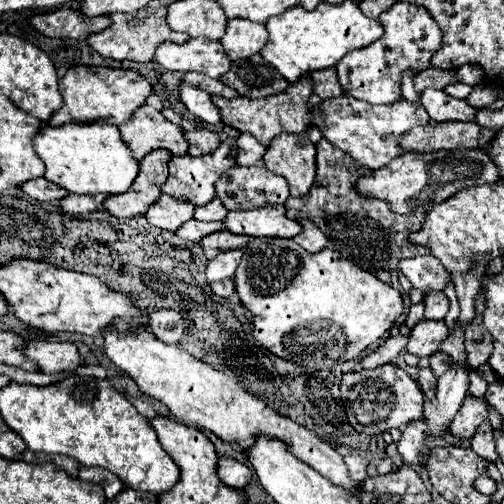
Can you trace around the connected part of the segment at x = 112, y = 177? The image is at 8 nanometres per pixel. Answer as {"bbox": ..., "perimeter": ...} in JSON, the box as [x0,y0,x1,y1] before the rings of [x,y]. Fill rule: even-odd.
{"bbox":[33,122,139,194],"perimeter":[[[69,122],[57,128],[45,124],[33,136],[33,148],[45,162],[43,176],[69,194],[121,194],[133,184],[139,168],[139,162],[125,148],[119,128],[107,122]]]}

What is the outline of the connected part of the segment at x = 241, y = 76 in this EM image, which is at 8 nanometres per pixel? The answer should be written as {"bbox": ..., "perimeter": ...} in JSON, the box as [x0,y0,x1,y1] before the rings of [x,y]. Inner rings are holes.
{"bbox":[219,54,289,100],"perimeter":[[[261,54],[231,62],[229,72],[225,72],[219,80],[237,90],[237,94],[255,100],[277,94],[289,86],[289,82],[261,58]]]}

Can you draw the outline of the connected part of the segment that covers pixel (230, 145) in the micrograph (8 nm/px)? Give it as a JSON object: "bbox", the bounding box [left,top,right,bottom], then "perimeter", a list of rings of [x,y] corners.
{"bbox":[161,136,237,206],"perimeter":[[[223,136],[219,148],[205,154],[205,156],[199,156],[199,158],[193,158],[189,154],[173,156],[167,164],[169,166],[169,178],[161,186],[161,192],[169,194],[177,200],[191,202],[195,206],[205,206],[207,202],[211,202],[215,198],[215,182],[219,180],[221,172],[225,172],[227,168],[231,168],[235,164],[235,156],[237,156],[237,142],[235,142],[235,138],[229,138],[229,136]]]}

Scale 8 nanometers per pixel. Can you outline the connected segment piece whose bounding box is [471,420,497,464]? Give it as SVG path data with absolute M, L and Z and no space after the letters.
M485 420L475 436L475 440L471 440L471 448L481 454L487 462L497 462L497 452L495 452L495 440L493 440L493 428L489 424L489 420Z

